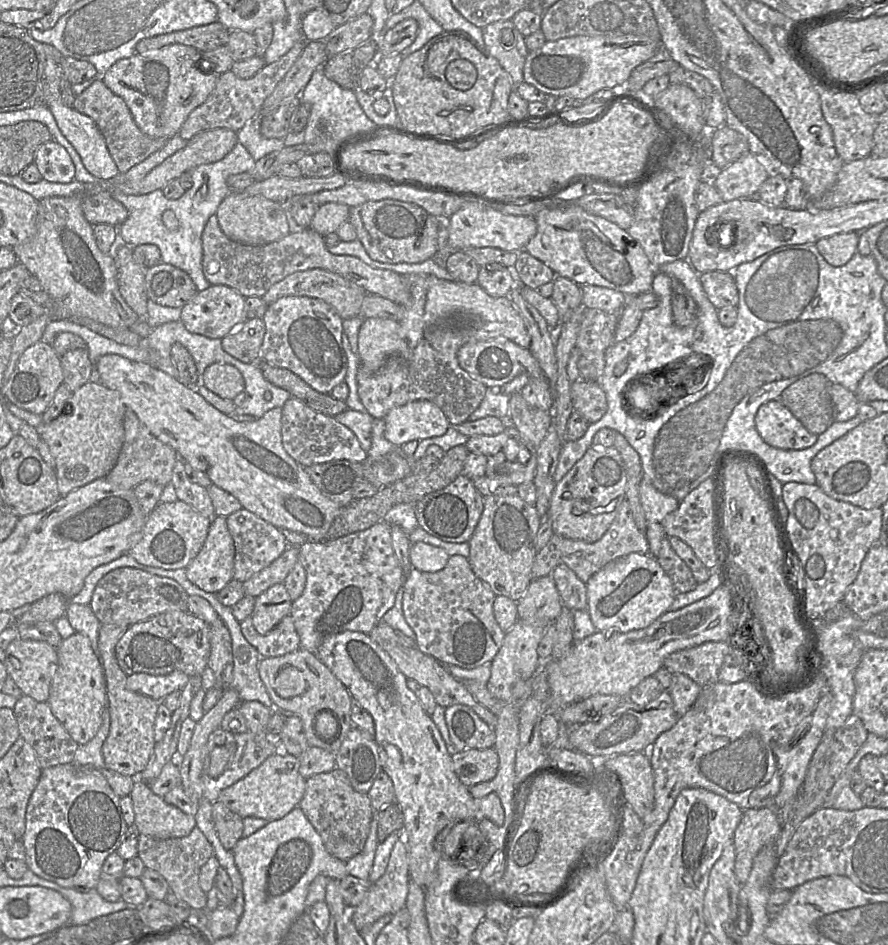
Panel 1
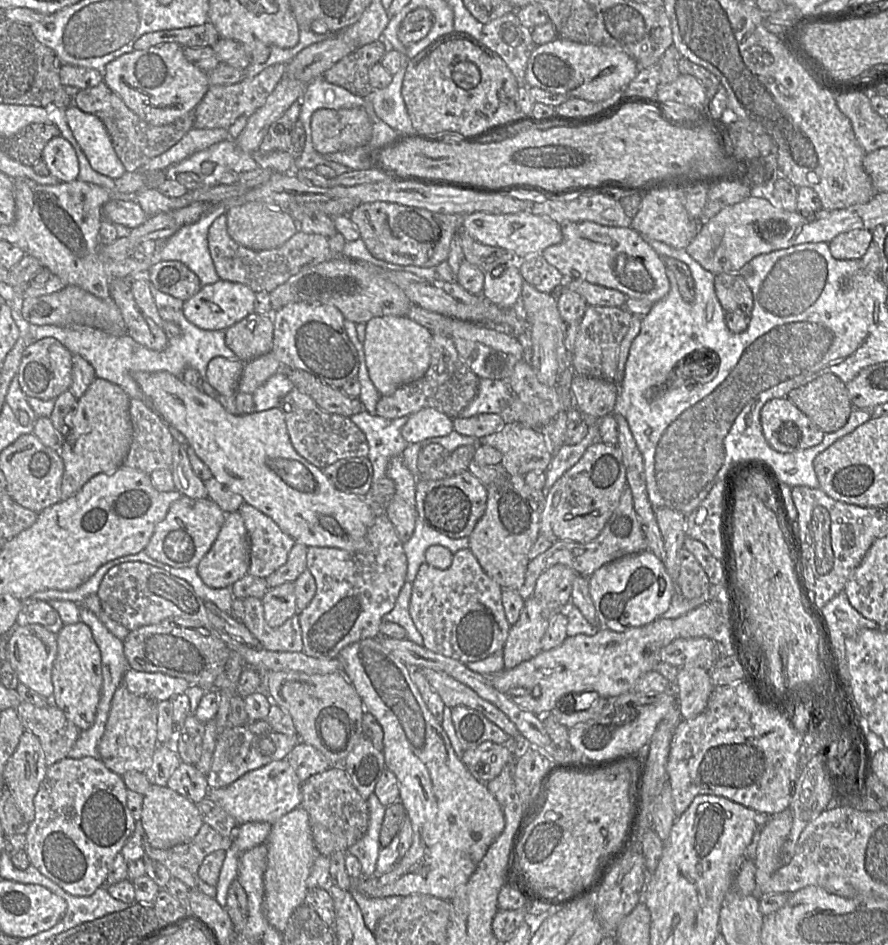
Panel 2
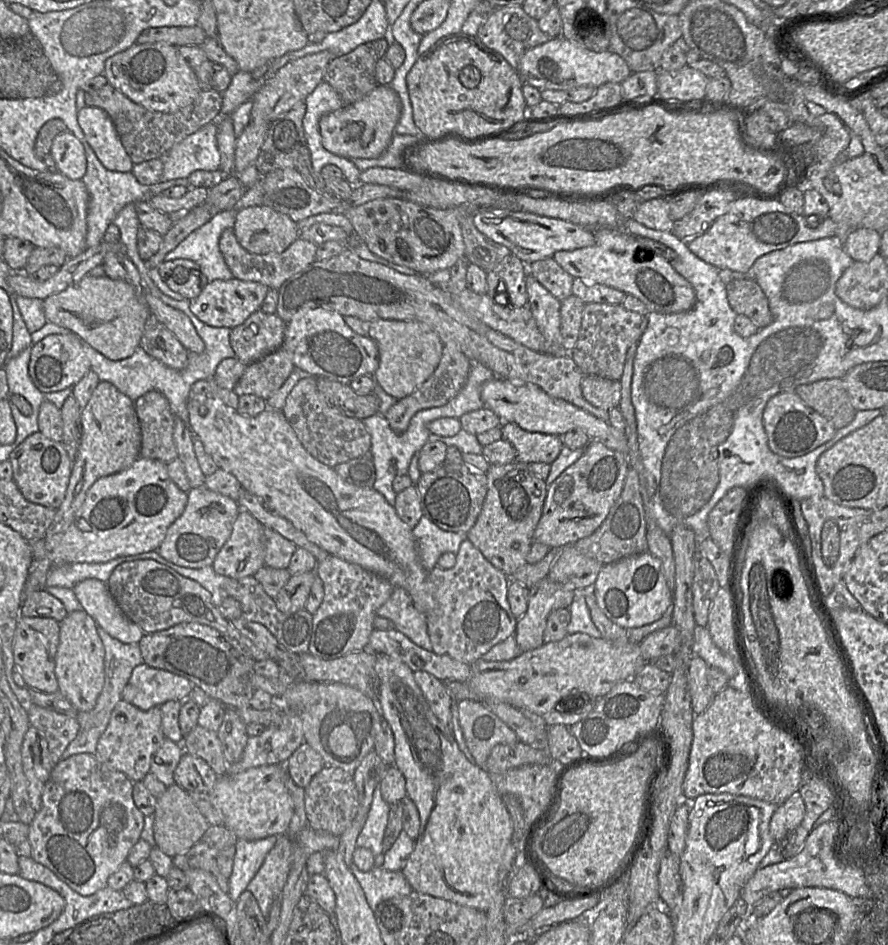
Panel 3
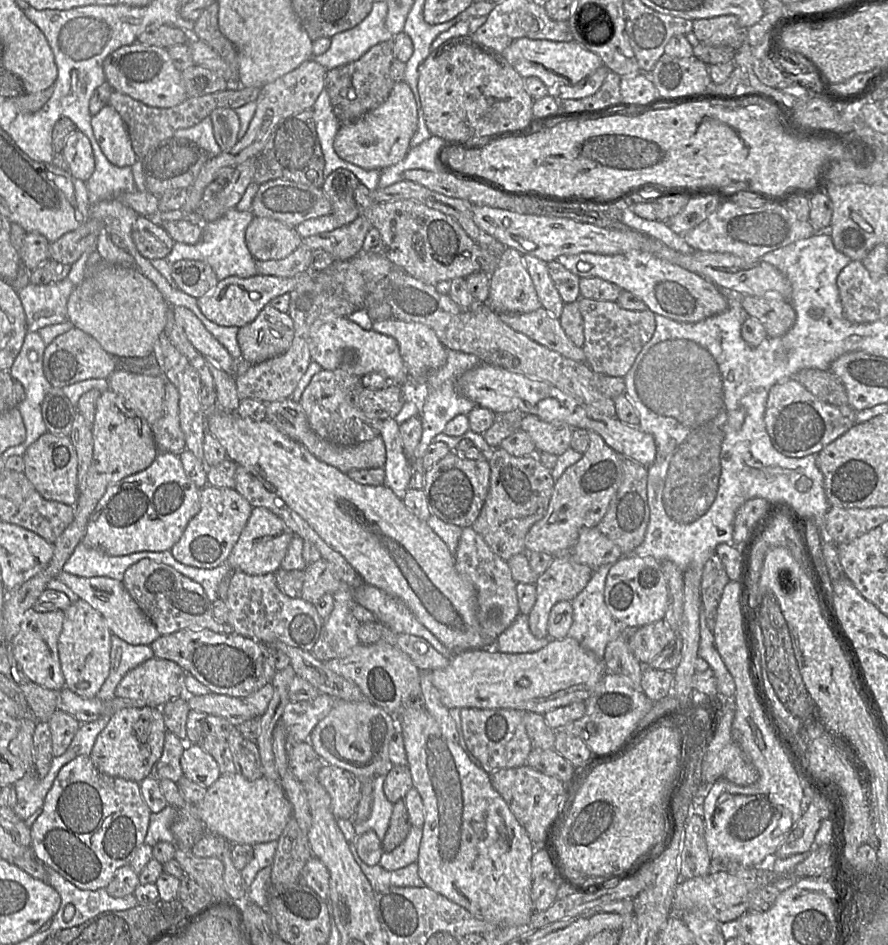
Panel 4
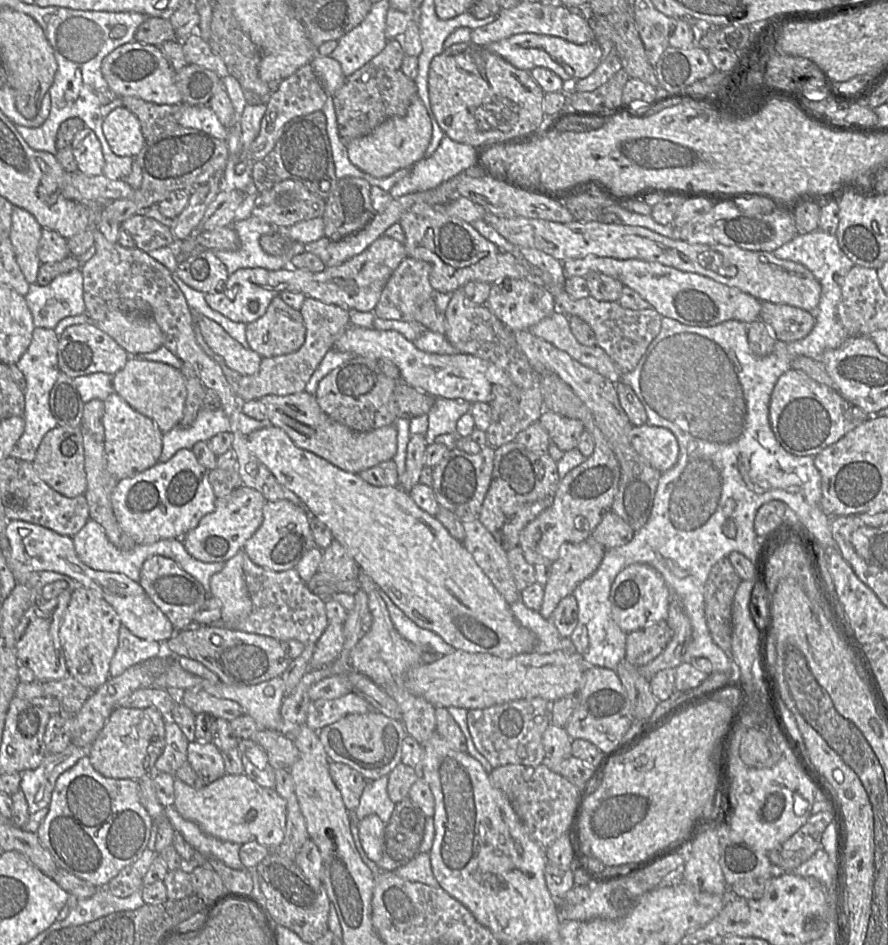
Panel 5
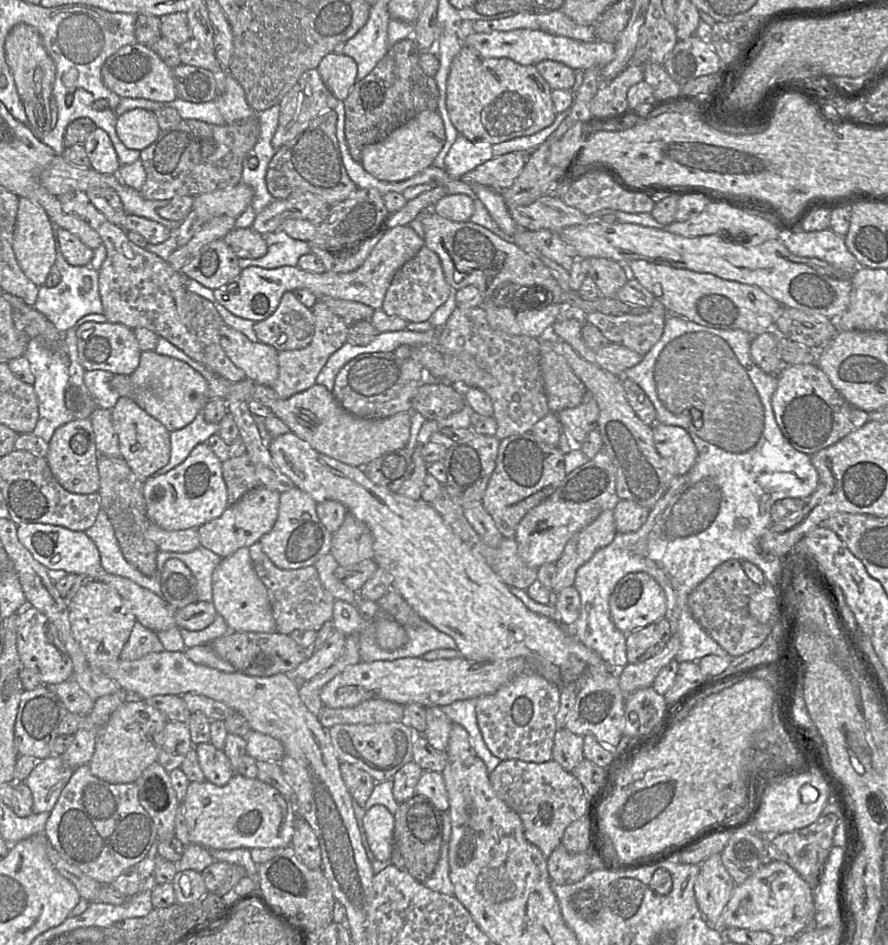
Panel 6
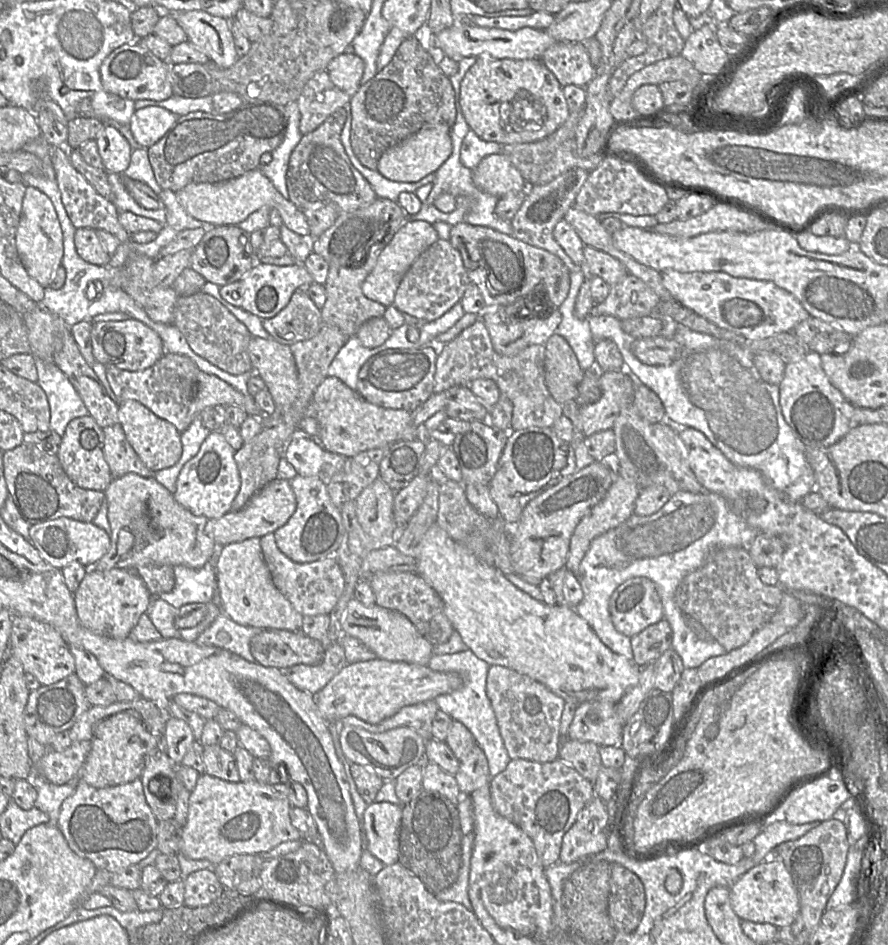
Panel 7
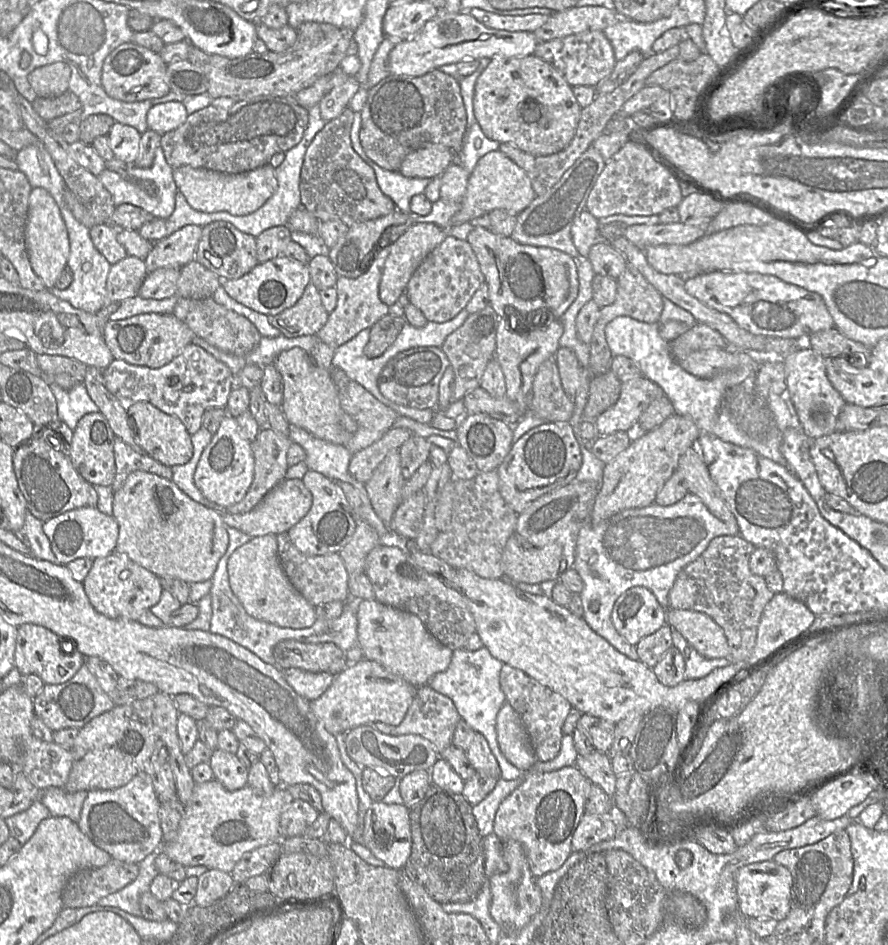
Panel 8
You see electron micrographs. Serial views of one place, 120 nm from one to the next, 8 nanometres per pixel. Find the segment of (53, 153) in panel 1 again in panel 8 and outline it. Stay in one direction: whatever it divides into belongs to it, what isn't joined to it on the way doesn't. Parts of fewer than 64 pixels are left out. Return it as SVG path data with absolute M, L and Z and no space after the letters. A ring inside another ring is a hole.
M115 122L107 137L114 158L132 165L138 156L141 133L132 126Z

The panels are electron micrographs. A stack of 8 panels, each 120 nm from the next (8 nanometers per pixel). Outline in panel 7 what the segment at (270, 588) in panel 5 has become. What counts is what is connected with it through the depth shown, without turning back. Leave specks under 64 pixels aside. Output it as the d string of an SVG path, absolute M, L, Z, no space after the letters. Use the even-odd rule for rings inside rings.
M273 533L260 538L264 561L272 582L293 608L303 616L329 614L340 599L344 587L344 574L335 557L327 557L309 563L296 563L277 547Z

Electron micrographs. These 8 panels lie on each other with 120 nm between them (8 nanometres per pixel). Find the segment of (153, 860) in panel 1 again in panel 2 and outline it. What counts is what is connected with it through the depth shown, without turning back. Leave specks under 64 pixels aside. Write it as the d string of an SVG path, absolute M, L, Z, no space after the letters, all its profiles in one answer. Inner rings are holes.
M203 823L193 840L169 849L156 849L144 840L145 857L164 865L172 877L182 881L190 890L197 889L215 898L216 887L201 880L198 870L206 856L217 850L227 851L231 847L232 839L221 836Z

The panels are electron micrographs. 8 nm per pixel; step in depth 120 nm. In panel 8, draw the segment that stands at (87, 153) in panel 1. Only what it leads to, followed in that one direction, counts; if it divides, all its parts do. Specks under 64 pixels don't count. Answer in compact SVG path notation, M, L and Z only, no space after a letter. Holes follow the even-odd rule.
M166 102L151 107L147 113L148 130L163 135L182 125L188 117L183 102Z

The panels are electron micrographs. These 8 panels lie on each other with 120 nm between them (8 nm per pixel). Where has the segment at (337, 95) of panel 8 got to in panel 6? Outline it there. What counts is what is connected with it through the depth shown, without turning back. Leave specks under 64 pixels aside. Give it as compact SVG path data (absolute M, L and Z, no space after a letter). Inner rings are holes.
M317 69L305 71L278 104L279 121L272 146L279 149L321 113L334 110L339 101L325 86Z

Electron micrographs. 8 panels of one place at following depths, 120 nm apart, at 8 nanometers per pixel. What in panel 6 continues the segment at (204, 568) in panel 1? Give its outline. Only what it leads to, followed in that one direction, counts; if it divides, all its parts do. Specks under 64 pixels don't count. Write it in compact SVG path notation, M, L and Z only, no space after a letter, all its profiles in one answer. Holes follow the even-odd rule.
M297 487L281 494L276 523L258 541L262 551L278 568L292 570L312 566L320 557L330 553L333 534L321 523L316 509L313 498Z

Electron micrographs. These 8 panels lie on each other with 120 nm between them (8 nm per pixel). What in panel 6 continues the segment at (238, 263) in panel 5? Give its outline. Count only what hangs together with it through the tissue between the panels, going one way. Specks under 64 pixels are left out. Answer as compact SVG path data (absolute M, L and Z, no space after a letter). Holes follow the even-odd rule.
M281 229L262 235L267 243L267 253L258 259L241 258L239 266L242 270L249 266L258 266L265 269L282 266L294 267L297 266L301 256L310 253L309 242L291 238Z

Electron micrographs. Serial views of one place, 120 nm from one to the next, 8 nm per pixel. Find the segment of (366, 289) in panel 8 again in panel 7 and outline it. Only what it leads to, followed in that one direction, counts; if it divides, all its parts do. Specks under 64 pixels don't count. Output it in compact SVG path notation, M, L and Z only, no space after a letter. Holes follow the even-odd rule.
M375 242L369 249L366 262L360 267L329 265L324 283L326 301L321 309L323 324L337 327L344 335L351 337L356 335L359 328L368 320L383 317L387 307L368 299L362 292L362 284L375 267L384 246L382 242Z

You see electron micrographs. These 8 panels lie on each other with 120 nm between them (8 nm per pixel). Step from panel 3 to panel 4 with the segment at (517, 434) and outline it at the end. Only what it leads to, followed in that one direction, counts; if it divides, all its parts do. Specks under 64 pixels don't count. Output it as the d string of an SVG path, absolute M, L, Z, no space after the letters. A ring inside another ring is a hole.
M526 414L520 430L532 439L536 452L547 452L560 456L569 447L573 429L564 423L548 423L535 415Z

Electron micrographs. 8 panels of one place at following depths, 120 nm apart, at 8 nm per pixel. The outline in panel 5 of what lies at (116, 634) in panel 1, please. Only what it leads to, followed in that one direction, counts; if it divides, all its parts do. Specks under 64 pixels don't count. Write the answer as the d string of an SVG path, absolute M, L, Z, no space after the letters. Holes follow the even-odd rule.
M117 708L89 748L89 760L93 768L106 778L140 780L155 773L155 763L165 747L167 720L156 708Z

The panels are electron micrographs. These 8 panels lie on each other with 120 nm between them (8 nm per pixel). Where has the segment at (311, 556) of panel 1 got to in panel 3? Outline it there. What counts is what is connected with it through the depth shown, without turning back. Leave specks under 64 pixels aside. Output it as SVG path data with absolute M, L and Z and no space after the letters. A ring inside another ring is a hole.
M333 555L317 562L314 571L323 583L324 598L313 615L309 653L331 660L368 649L376 611L389 599L394 586L386 578Z

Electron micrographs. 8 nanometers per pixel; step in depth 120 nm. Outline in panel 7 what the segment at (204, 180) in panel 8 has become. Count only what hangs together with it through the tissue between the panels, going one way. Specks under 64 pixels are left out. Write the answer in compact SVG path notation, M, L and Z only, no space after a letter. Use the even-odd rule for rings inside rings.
M259 167L224 182L189 184L177 191L176 196L187 214L214 226L236 225L251 213L270 206L277 210L282 225L299 235L310 235L309 224L302 210L283 197Z

